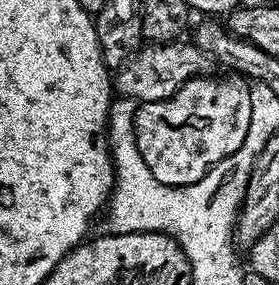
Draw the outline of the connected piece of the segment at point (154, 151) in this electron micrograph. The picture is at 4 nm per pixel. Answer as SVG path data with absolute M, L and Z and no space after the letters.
M236 73L226 76L226 79L188 79L171 97L138 106L131 126L139 153L143 161L147 161L147 169L155 173L155 181L172 187L191 185L202 179L209 172L209 168L223 161L223 157L235 153L239 145L243 145L243 137L247 137L247 129L251 125L250 84Z

